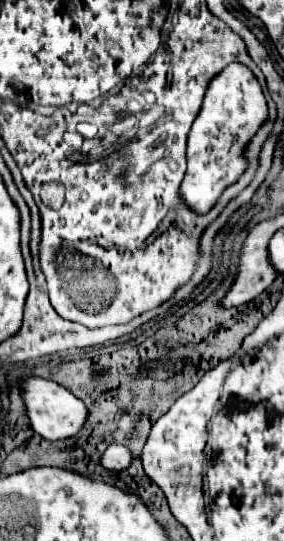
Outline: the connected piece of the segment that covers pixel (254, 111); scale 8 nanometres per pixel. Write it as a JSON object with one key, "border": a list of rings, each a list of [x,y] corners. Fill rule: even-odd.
{"border":[[[229,63],[207,87],[201,111],[187,139],[187,173],[179,187],[185,205],[197,213],[209,213],[223,191],[237,183],[247,169],[245,151],[251,137],[267,123],[267,101],[257,77],[243,63]]]}

